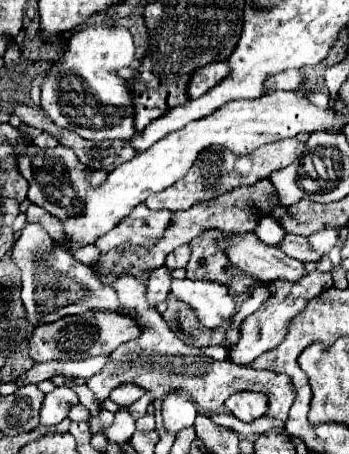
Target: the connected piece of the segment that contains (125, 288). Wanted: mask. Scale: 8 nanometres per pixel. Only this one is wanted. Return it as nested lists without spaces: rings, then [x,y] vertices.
[[[128,274],[120,276],[114,282],[114,290],[118,292],[120,302],[138,314],[138,320],[142,322],[142,336],[128,344],[122,344],[116,352],[112,352],[108,356],[108,364],[98,374],[94,374],[92,378],[86,380],[86,386],[94,392],[94,398],[100,408],[102,408],[104,400],[110,398],[110,392],[122,384],[136,384],[136,386],[148,390],[154,400],[164,396],[170,390],[182,388],[192,396],[192,400],[198,406],[202,406],[208,412],[218,412],[218,408],[228,400],[228,396],[242,392],[242,390],[250,390],[250,392],[262,392],[268,396],[269,405],[266,416],[286,421],[288,410],[296,398],[296,392],[294,392],[288,376],[272,374],[266,370],[254,370],[248,366],[238,366],[230,360],[218,362],[218,360],[204,356],[200,352],[200,348],[184,344],[168,328],[168,324],[158,314],[158,310],[150,310],[148,302],[144,300],[146,286],[140,280],[130,278]]]

